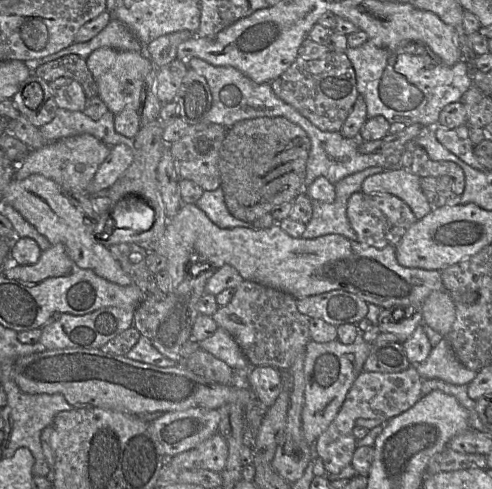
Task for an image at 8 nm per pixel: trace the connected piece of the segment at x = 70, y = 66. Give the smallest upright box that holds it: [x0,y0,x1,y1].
[32,54,99,99]

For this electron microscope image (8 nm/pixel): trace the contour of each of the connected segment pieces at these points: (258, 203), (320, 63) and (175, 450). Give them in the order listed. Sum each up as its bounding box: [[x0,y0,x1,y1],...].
[[219,117,311,223],[270,51,360,132],[150,408,219,458]]

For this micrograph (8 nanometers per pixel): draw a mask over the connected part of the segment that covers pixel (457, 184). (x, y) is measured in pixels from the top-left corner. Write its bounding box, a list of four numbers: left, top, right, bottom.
[409,146,465,196]

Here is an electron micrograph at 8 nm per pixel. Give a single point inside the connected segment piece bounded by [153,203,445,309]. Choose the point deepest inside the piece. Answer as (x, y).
(300, 267)

